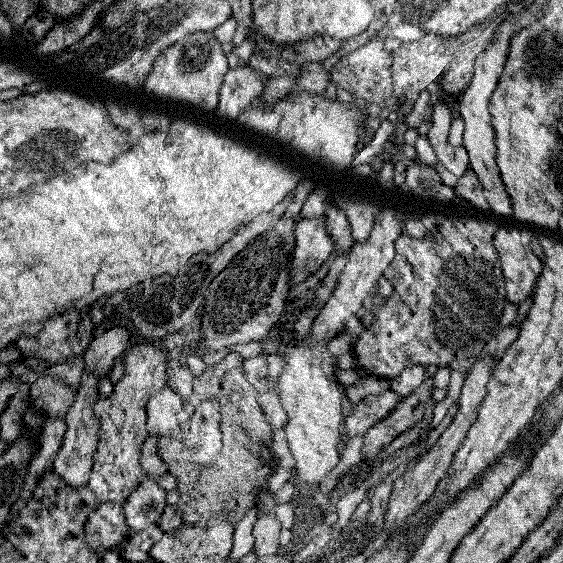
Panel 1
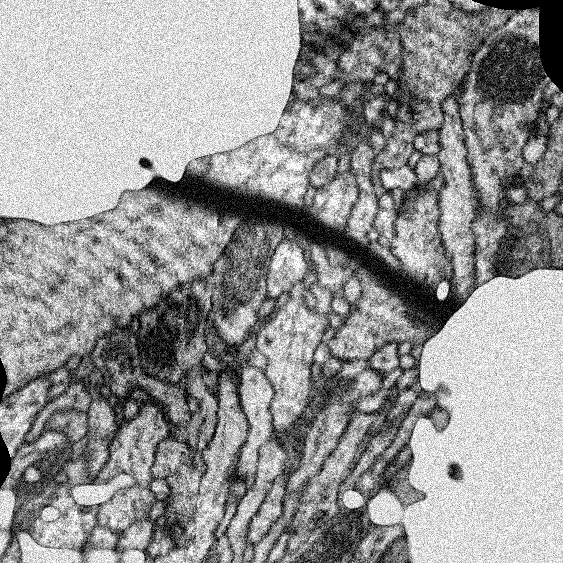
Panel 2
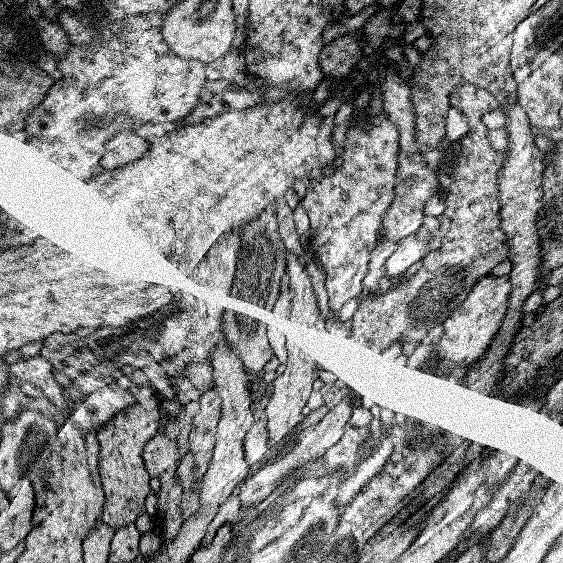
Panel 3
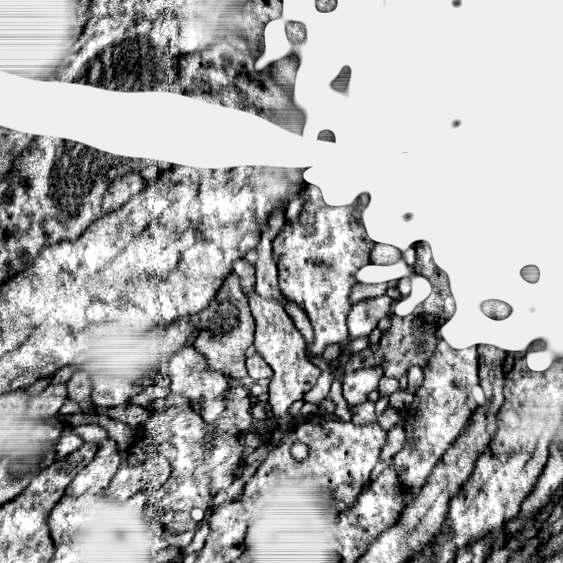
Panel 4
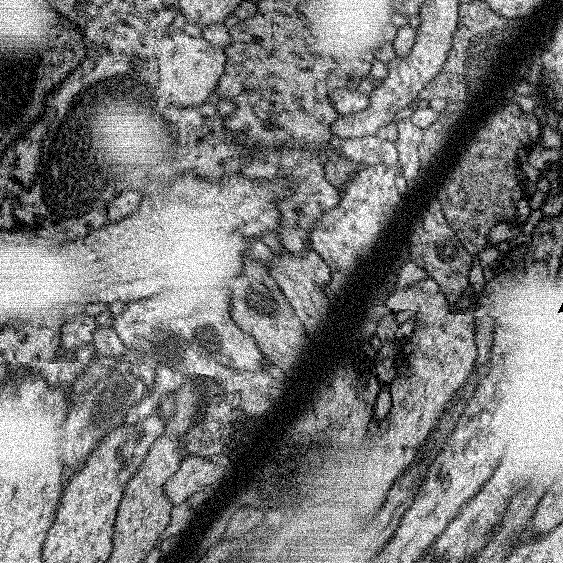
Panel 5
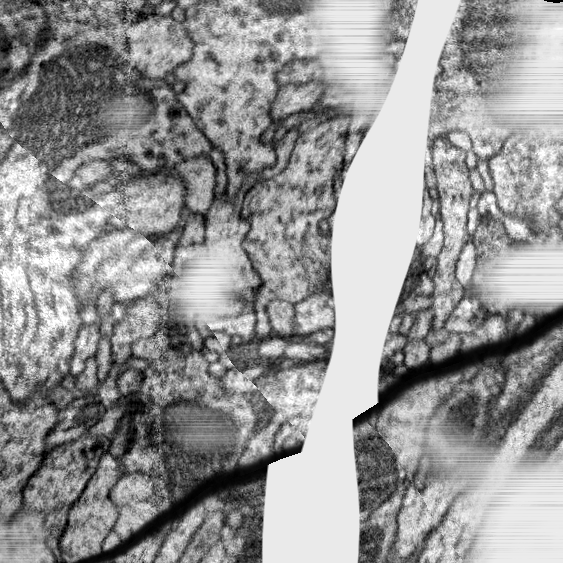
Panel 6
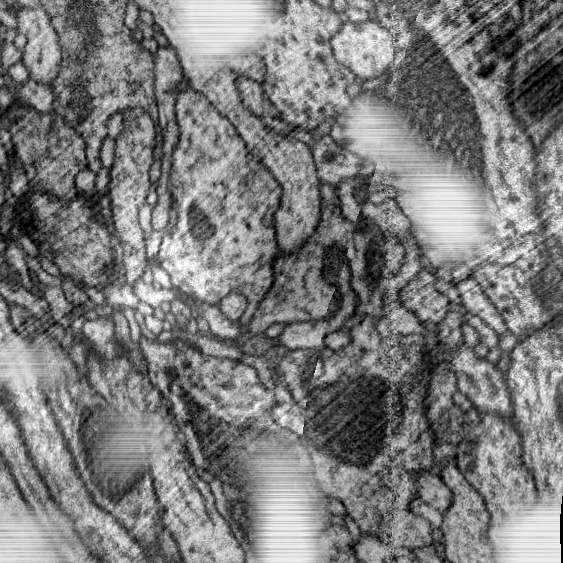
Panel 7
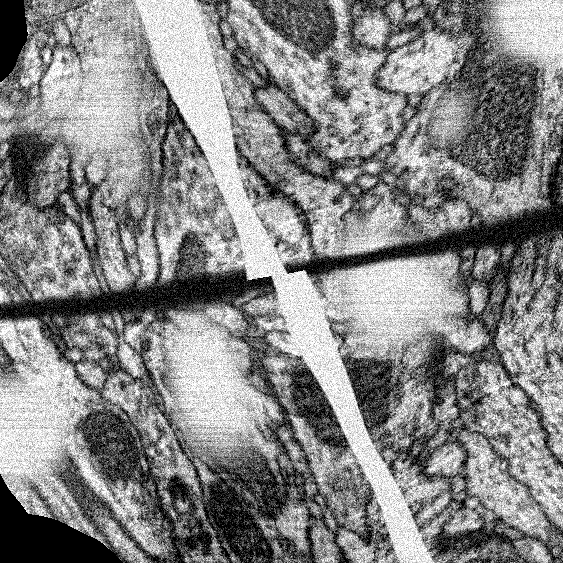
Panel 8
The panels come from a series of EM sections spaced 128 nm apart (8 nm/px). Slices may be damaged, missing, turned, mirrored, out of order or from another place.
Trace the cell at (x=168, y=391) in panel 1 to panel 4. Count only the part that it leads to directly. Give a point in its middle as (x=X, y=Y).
(x=130, y=480)

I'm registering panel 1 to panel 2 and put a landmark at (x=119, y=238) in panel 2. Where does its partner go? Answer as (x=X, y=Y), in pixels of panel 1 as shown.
(x=94, y=238)

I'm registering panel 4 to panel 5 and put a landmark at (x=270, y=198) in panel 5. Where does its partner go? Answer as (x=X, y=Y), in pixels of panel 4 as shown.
(x=248, y=197)

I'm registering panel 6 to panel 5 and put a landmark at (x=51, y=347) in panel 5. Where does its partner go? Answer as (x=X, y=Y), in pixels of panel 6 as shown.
(x=57, y=387)

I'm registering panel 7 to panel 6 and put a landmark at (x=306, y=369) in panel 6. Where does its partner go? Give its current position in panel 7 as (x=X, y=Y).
(x=203, y=359)

